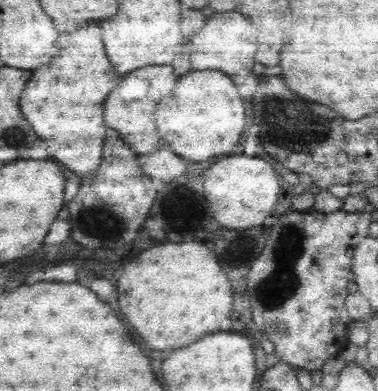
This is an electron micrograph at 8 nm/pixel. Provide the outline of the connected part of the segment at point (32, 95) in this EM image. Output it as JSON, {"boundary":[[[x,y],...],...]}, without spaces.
{"boundary":[[[88,25],[72,33],[62,33],[58,41],[62,47],[60,47],[60,55],[54,59],[56,63],[52,61],[50,65],[42,65],[34,71],[34,77],[28,81],[22,93],[20,107],[22,107],[24,117],[32,123],[34,131],[42,139],[46,139],[50,155],[54,159],[58,159],[60,163],[64,163],[68,169],[76,173],[90,173],[98,169],[102,161],[102,145],[106,137],[106,123],[102,117],[102,107],[104,107],[106,97],[114,89],[114,85],[120,81],[120,75],[114,71],[114,67],[110,67],[110,61],[106,59],[106,53],[102,47],[102,31],[98,25]]]}

